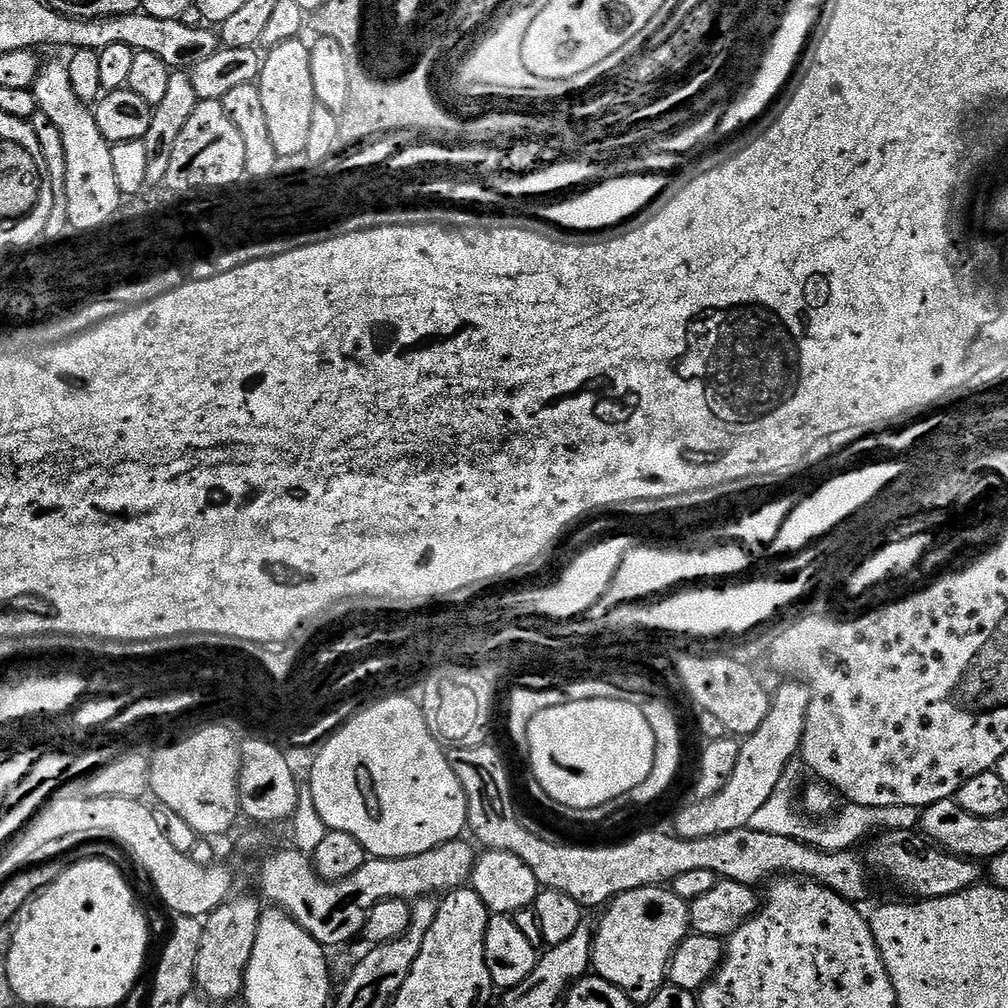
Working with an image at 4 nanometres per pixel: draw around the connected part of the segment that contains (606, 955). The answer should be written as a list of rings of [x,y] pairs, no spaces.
[[[657,886],[639,888],[623,892],[603,909],[604,917],[600,920],[600,928],[595,929],[592,937],[592,963],[595,975],[601,976],[618,990],[622,990],[631,998],[633,1005],[644,1006],[654,998],[659,988],[665,987],[668,980],[668,964],[677,946],[690,934],[688,923],[689,901],[678,898],[671,887]]]

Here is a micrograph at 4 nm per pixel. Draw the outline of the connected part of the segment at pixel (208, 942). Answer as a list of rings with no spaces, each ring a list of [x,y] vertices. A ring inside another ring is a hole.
[[[248,896],[229,899],[203,921],[204,933],[198,938],[195,987],[209,1000],[232,1000],[244,991],[244,971],[254,950],[256,931],[262,915],[261,901]]]

